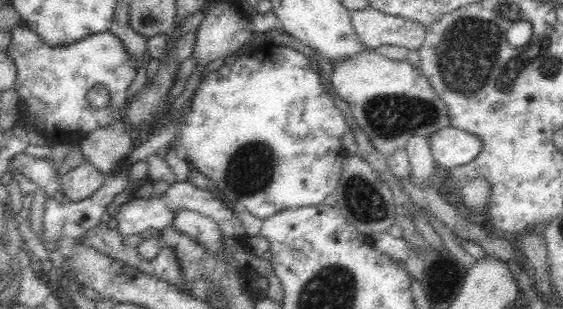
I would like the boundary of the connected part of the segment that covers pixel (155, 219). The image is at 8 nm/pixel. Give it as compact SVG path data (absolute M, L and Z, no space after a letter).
M175 181L169 185L169 188L160 197L155 197L151 200L129 198L128 202L119 206L119 210L115 214L115 218L118 221L117 229L121 231L123 236L131 236L147 231L160 232L165 226L173 224L173 218L175 218L177 210L194 210L199 214L208 216L219 225L225 236L242 237L245 234L239 219L233 213L231 205L226 204L223 199L218 198L209 190L197 187L189 183L189 181Z

